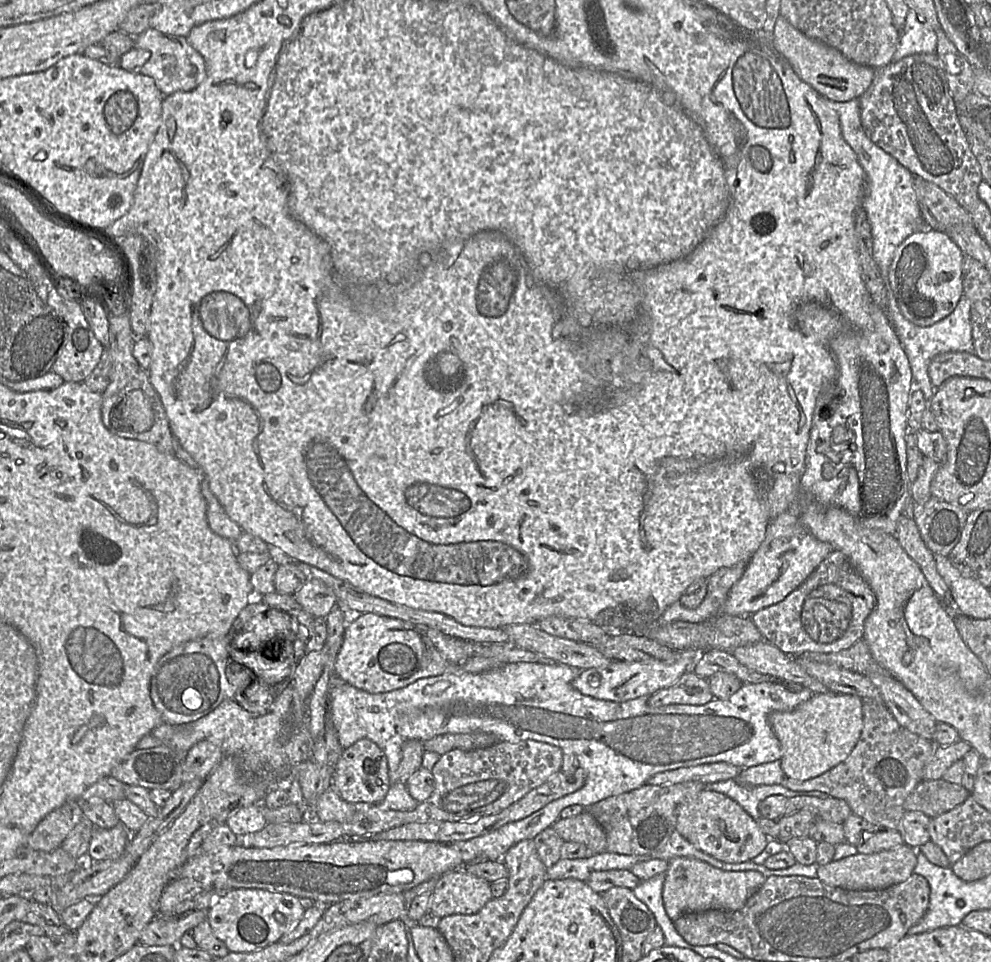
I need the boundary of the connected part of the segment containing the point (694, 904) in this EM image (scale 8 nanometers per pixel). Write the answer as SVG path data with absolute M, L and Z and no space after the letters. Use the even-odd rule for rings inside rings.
M676 857L670 861L663 886L663 903L674 922L683 914L706 910L736 911L743 908L764 884L766 877L757 871L729 872L691 857Z

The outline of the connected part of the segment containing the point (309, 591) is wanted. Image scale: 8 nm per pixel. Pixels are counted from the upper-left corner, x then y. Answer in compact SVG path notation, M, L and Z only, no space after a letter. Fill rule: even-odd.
M309 578L293 595L314 618L325 618L337 606L335 593L317 579Z

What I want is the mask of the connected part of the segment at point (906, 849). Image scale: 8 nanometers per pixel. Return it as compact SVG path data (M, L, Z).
M902 844L874 854L856 854L819 866L817 878L823 883L847 890L885 889L908 879L917 863L917 849Z

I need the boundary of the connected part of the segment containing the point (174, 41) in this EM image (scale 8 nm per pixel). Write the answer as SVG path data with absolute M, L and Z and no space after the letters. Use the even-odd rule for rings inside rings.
M148 28L140 35L134 36L133 48L145 49L151 53L149 60L142 66L139 73L151 77L164 96L181 91L191 91L206 78L204 58L184 36L172 36Z

